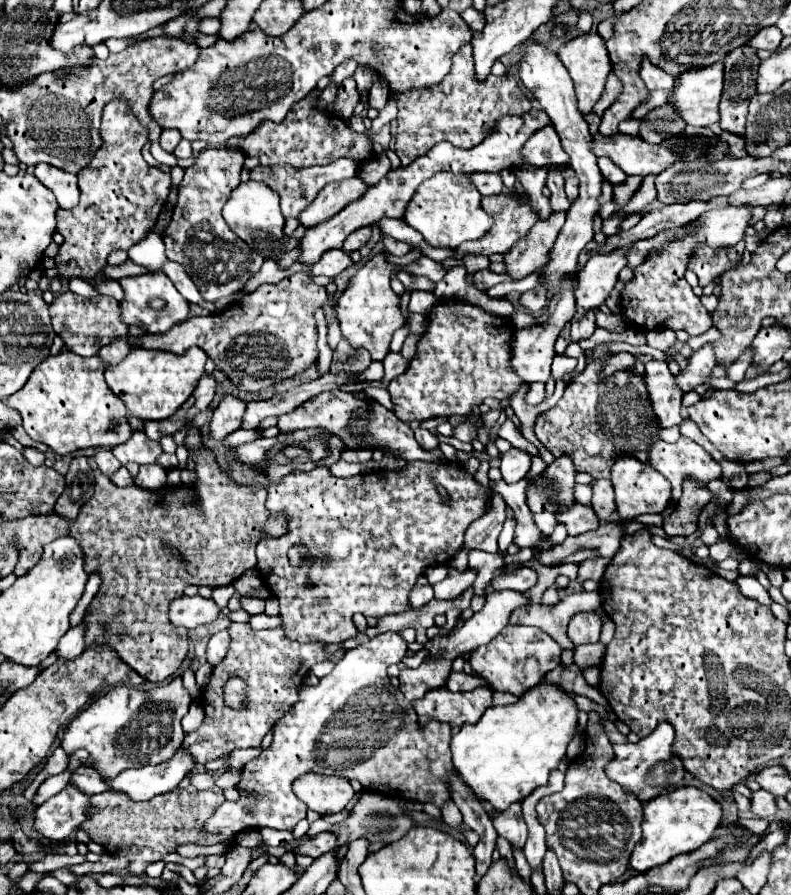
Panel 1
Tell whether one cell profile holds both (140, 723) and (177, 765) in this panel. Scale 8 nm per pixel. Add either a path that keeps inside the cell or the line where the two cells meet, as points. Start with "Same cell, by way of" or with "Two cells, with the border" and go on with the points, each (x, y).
Two cells, with the border (105, 779), (115, 778), (124, 770), (167, 762), (174, 756), (175, 751), (181, 747)

